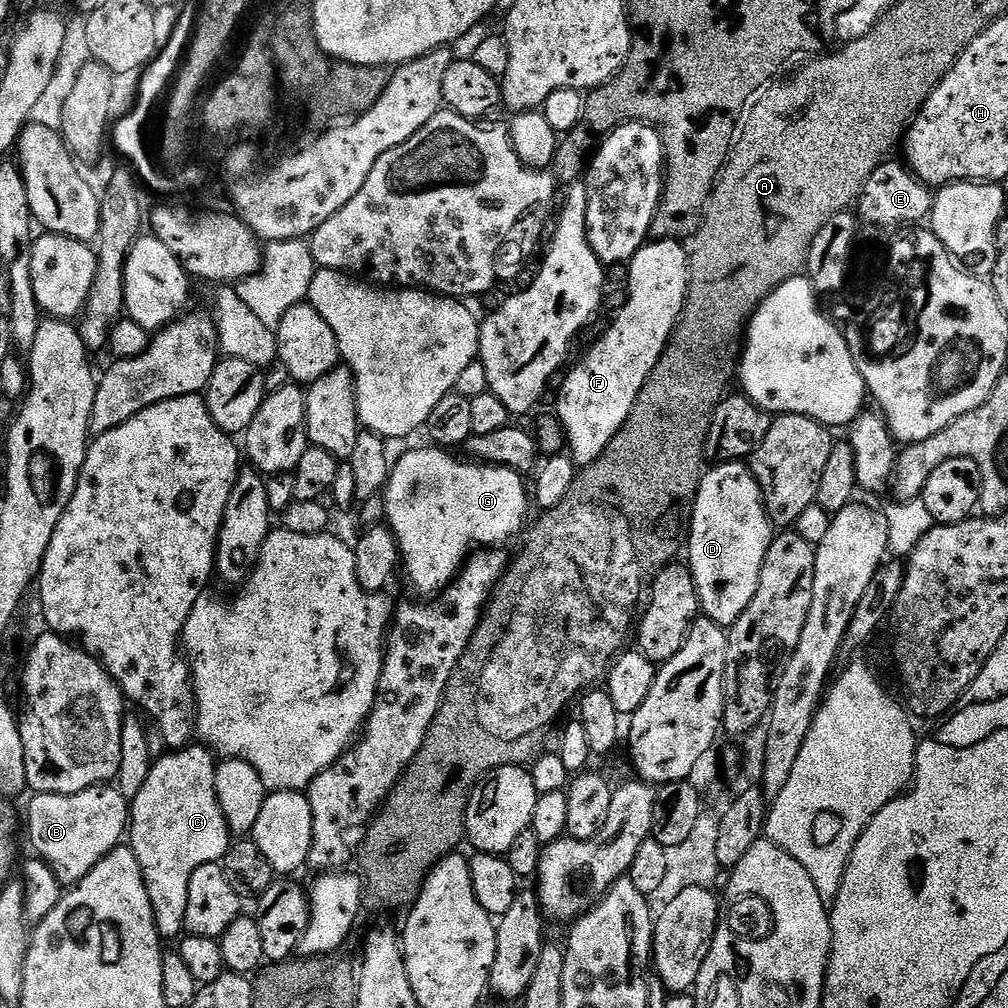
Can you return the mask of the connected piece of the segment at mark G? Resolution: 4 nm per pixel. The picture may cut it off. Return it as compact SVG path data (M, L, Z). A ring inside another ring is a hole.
M427 447L404 452L397 460L395 457L382 495L385 502L384 520L396 539L402 572L424 595L421 597L432 598L452 583L474 546L503 545L503 540L510 539L520 527L525 527L524 515L528 512L528 504L530 508L530 492L524 489L525 477L512 468L473 462L468 458L459 460L451 451Z

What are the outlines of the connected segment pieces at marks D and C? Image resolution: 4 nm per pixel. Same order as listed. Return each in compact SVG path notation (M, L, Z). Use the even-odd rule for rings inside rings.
M720 462L715 466L717 468L709 467L701 475L700 489L696 492L696 501L692 503L690 527L686 532L686 567L692 574L700 599L700 612L715 624L731 626L744 613L746 606L750 606L758 590L760 567L774 539L774 524L764 510L760 487L747 463Z
M191 744L167 753L153 763L146 782L133 795L129 805L128 846L142 870L151 910L154 911L155 928L164 940L177 939L185 931L189 884L194 870L221 861L232 843L232 835L218 805L217 788L214 786L216 766L215 755L202 744Z

